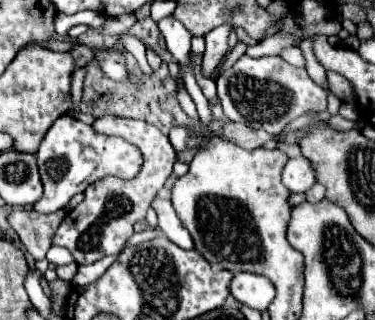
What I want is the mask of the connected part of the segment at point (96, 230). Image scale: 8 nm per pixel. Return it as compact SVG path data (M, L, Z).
M104 115L98 117L92 123L96 133L102 135L114 135L122 137L128 143L136 145L142 151L144 165L134 179L120 179L120 177L102 177L102 181L96 181L94 185L88 185L84 191L84 201L76 205L68 215L64 217L62 225L58 227L54 235L54 245L66 247L78 265L88 265L96 263L98 259L106 255L116 255L122 251L126 241L132 237L132 225L138 219L144 219L150 201L156 197L156 193L162 189L166 183L168 175L172 173L172 165L176 161L174 147L170 145L168 137L160 133L158 127L140 121L140 119L126 119L126 117L116 117L116 115Z

